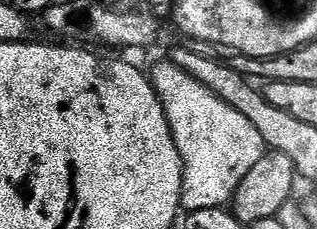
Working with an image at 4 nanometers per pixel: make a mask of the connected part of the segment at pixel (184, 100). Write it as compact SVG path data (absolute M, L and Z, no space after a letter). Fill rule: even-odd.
M171 60L158 62L148 70L150 83L154 86L156 96L164 108L164 116L168 116L168 124L172 128L172 136L176 140L176 148L180 152L180 160L184 168L182 177L182 210L217 210L233 203L234 194L240 188L244 176L260 164L260 160L268 153L266 142L256 132L256 128L236 108L224 104L216 92L208 92L199 80L192 80L188 72L184 72Z

